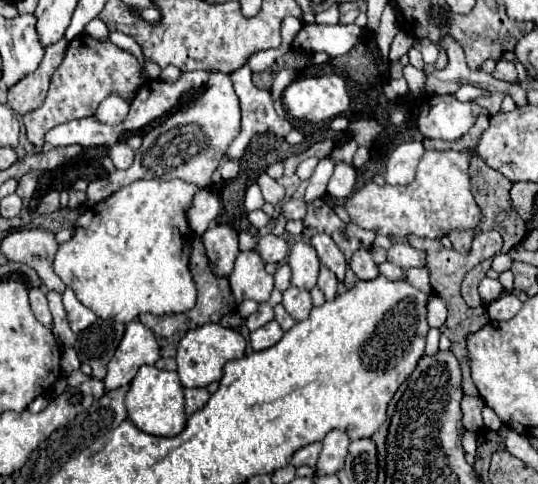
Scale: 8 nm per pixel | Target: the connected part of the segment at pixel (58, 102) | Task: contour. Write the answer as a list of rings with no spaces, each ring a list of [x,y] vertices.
[[[81,34],[69,42],[65,58],[51,78],[51,86],[43,106],[23,116],[27,138],[31,140],[31,144],[41,148],[45,132],[51,130],[53,126],[71,122],[75,118],[93,116],[97,106],[111,94],[117,94],[127,102],[131,102],[139,92],[141,84],[143,76],[139,60],[133,54],[117,48],[111,42],[99,42],[87,34]]]

